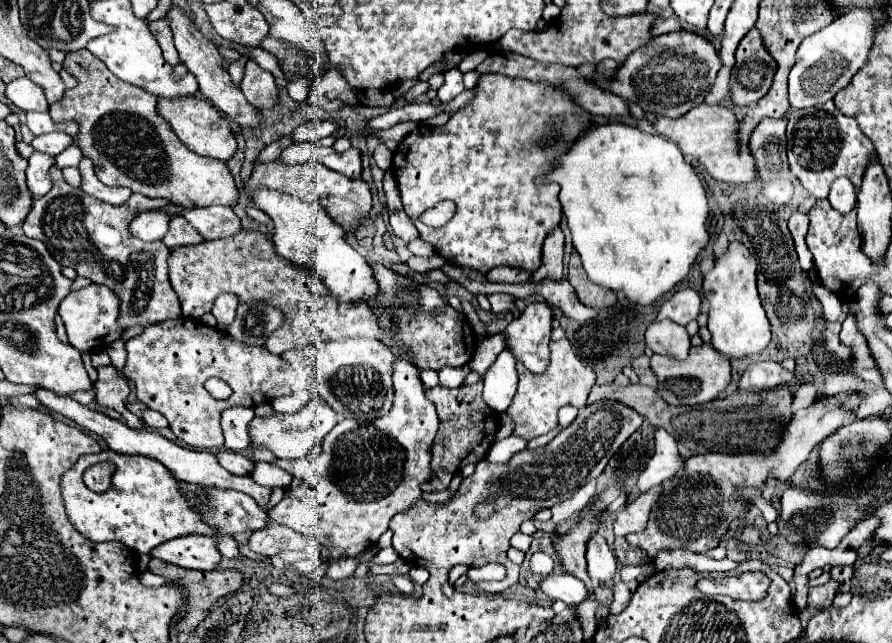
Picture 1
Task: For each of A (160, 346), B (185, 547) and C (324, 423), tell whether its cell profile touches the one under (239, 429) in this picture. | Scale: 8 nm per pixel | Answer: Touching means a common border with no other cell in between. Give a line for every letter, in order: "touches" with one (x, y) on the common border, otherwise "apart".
A: touches (220, 419)
B: apart
C: touches (248, 433)

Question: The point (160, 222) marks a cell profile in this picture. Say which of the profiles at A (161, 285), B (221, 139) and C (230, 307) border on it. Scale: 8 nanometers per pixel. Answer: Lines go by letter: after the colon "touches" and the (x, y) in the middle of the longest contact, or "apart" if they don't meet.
A: touches (138, 237)
B: apart
C: apart

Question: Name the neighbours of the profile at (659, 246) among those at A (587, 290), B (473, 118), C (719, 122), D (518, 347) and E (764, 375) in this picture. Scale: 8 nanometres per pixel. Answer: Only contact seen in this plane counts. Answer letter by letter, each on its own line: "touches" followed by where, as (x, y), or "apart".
A: touches (589, 278)
B: touches (567, 150)
C: touches (671, 141)
D: apart
E: apart

